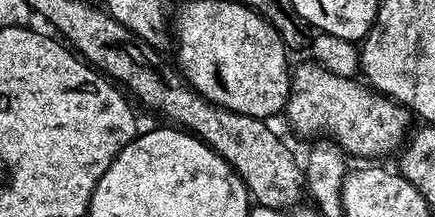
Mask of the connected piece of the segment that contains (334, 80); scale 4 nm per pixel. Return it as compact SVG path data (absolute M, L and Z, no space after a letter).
M314 60L297 70L295 67L290 77L292 90L288 93L286 115L298 133L330 136L345 155L364 158L360 160L380 160L383 154L395 155L405 145L410 134L410 112L385 94L376 93L356 78L334 76Z

